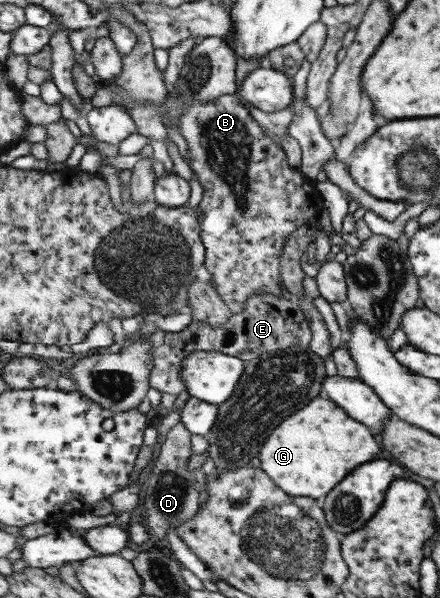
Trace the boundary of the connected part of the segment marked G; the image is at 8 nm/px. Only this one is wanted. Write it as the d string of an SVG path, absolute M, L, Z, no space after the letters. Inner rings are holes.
M323 396L314 397L303 409L291 415L289 419L285 419L265 441L259 460L262 463L261 468L276 482L276 486L280 486L288 494L297 497L311 497L320 502L355 467L377 459L375 455L382 451L379 437L368 425L351 417L336 401Z

